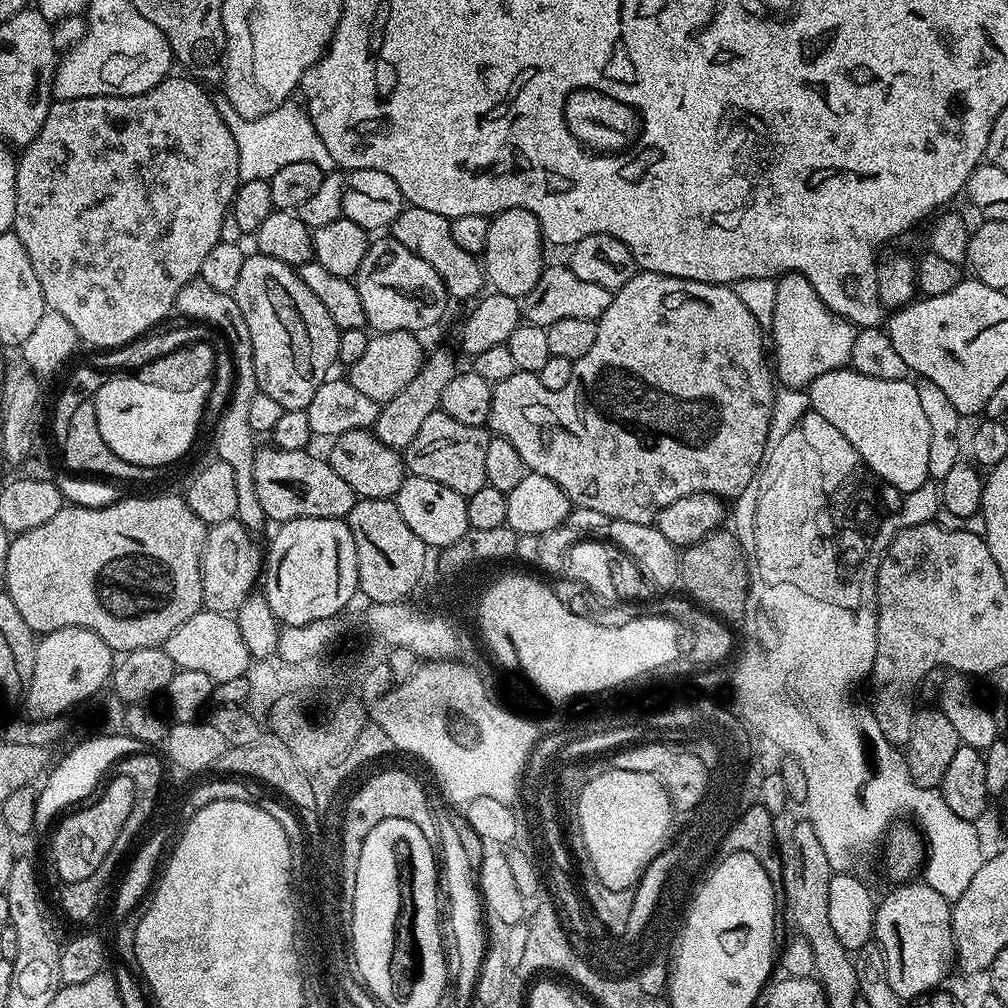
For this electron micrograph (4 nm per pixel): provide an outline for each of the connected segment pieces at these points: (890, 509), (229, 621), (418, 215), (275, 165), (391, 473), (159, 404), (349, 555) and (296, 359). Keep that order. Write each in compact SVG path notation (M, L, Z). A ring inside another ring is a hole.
M785 388L777 389L775 404L772 407L771 430L767 436L767 446L763 454L763 462L760 463L754 478L747 483L734 504L734 525L733 532L739 539L739 544L743 548L744 557L748 560L748 601L742 627L744 627L744 649L741 650L740 656L735 657L734 663L740 667L737 672L737 691L740 698L742 712L746 718L752 721L760 728L761 732L767 733L776 740L777 744L783 744L788 749L788 755L791 759L802 766L803 772L806 773L806 812L807 820L814 828L814 834L818 836L818 842L822 842L822 850L826 853L826 859L829 860L833 873L849 871L855 862L856 856L864 856L872 847L879 845L885 839L886 833L893 827L895 816L913 816L920 823L919 831L922 833L922 840L926 845L926 859L922 864L923 883L930 885L942 898L949 902L954 902L962 894L966 894L966 886L970 886L970 878L978 874L978 870L984 864L986 851L980 845L980 836L976 833L977 825L971 820L958 818L950 806L942 798L942 794L935 788L923 788L918 786L910 778L908 763L904 761L904 753L897 745L886 742L882 738L882 730L876 721L876 714L872 711L867 703L859 704L856 701L856 687L865 679L871 677L874 658L877 656L877 574L878 566L881 565L881 559L885 556L890 542L903 529L910 527L910 512L922 506L922 496L924 496L924 487L920 486L916 490L908 491L900 489L899 486L891 482L879 479L876 475L866 474L862 467L862 458L848 458L848 468L838 468L838 460L832 460L832 424L822 418L813 410L810 410L810 400L807 391L803 389ZM810 410L810 442L799 437L784 437L788 432L795 431L803 415ZM812 440L814 446L818 442L830 442L830 448L824 448L824 454L818 452L818 448L812 449ZM860 527L864 527L864 532L868 536L860 536Z
M202 610L194 618L182 622L162 646L166 654L176 663L177 669L199 670L212 680L213 685L234 682L234 678L246 676L254 664L254 657L242 642L242 630L238 630L235 615L226 612Z
M406 206L392 224L390 236L391 239L402 242L402 246L406 246L406 250L410 250L410 254L418 254L418 258L422 258L426 262L430 262L430 266L434 266L434 271L438 273L438 278L442 278L449 297L453 301L468 299L471 301L485 291L484 270L477 257L462 250L462 246L458 246L458 242L454 242L454 234L450 234L451 225L452 220L447 216L434 214L431 210Z
M226 102L219 105L220 117L230 128L237 146L241 181L268 181L282 170L282 166L291 166L293 162L314 162L314 166L326 174L336 168L334 158L330 158L330 150L326 150L322 138L318 138L318 130L314 130L307 111L299 103L292 103L279 104L270 114L253 120L242 118Z
M367 428L350 430L335 437L331 444L332 449L326 453L328 464L334 474L339 474L346 481L346 486L354 490L356 497L361 500L391 500L395 497L406 475L404 457L397 449L383 444L375 431Z
M116 374L97 390L95 398L98 431L118 457L164 468L193 451L196 434L202 427L197 397L177 388L166 390L138 382L135 374Z
M298 518L279 525L276 537L266 552L266 567L262 572L262 591L270 610L284 626L306 626L322 618L341 615L344 607L358 596L358 554L354 550L354 538L344 520L330 518Z
M259 254L245 255L239 271L238 282L231 290L232 297L238 302L238 310L242 310L242 318L246 318L246 330L250 330L250 342L254 346L254 370L256 371L256 387L261 392L270 394L283 408L307 409L310 398L314 398L314 390L324 380L329 379L332 364L337 363L338 338L341 331L336 327L334 318L326 314L326 306L314 298L310 286L302 282L299 271L286 262L278 262L278 258L270 258Z

